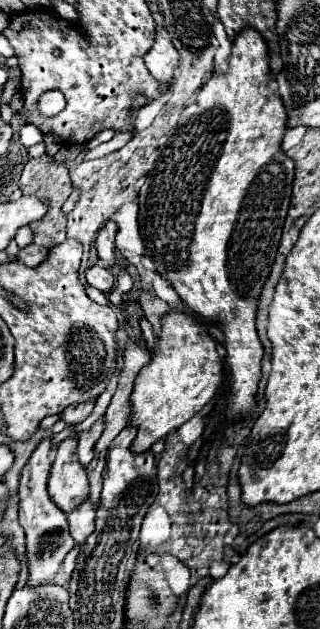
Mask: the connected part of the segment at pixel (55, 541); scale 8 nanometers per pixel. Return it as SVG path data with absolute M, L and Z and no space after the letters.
M42 439L38 443L38 447L34 449L34 453L30 455L28 463L24 465L22 473L20 473L20 525L26 531L26 549L28 549L28 567L30 567L30 585L42 585L42 583L50 583L54 579L54 575L60 569L60 563L64 561L66 553L74 547L74 539L68 533L68 523L66 523L66 515L62 509L58 509L54 505L54 501L48 495L48 475L50 475L50 439Z

